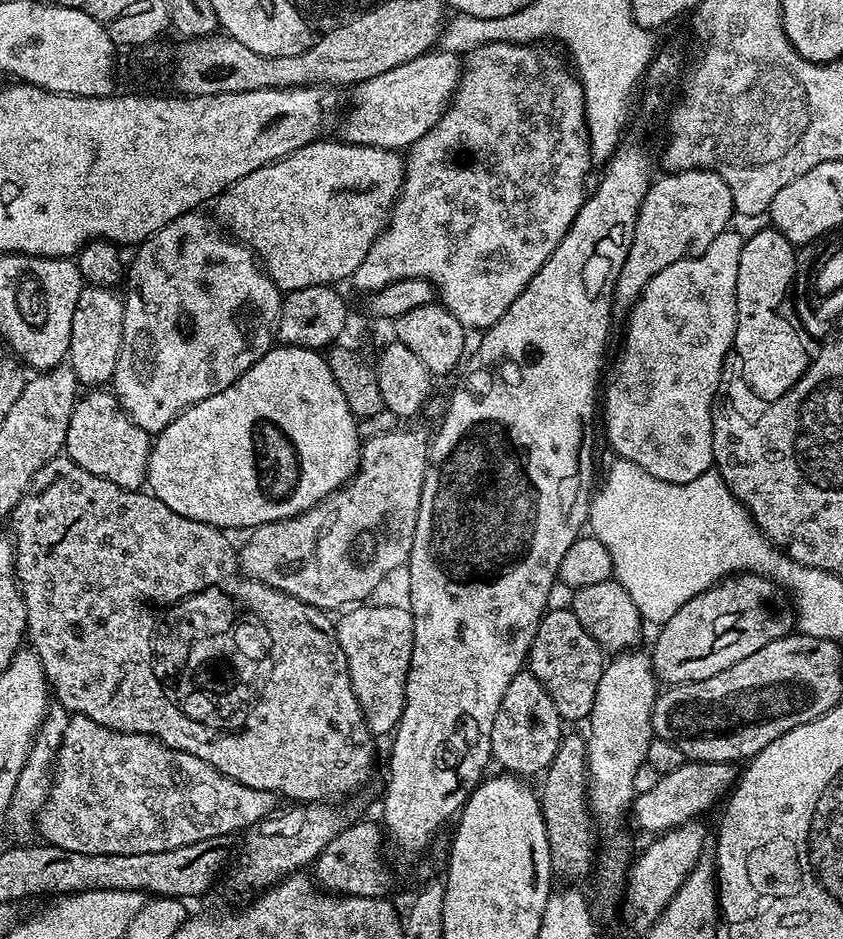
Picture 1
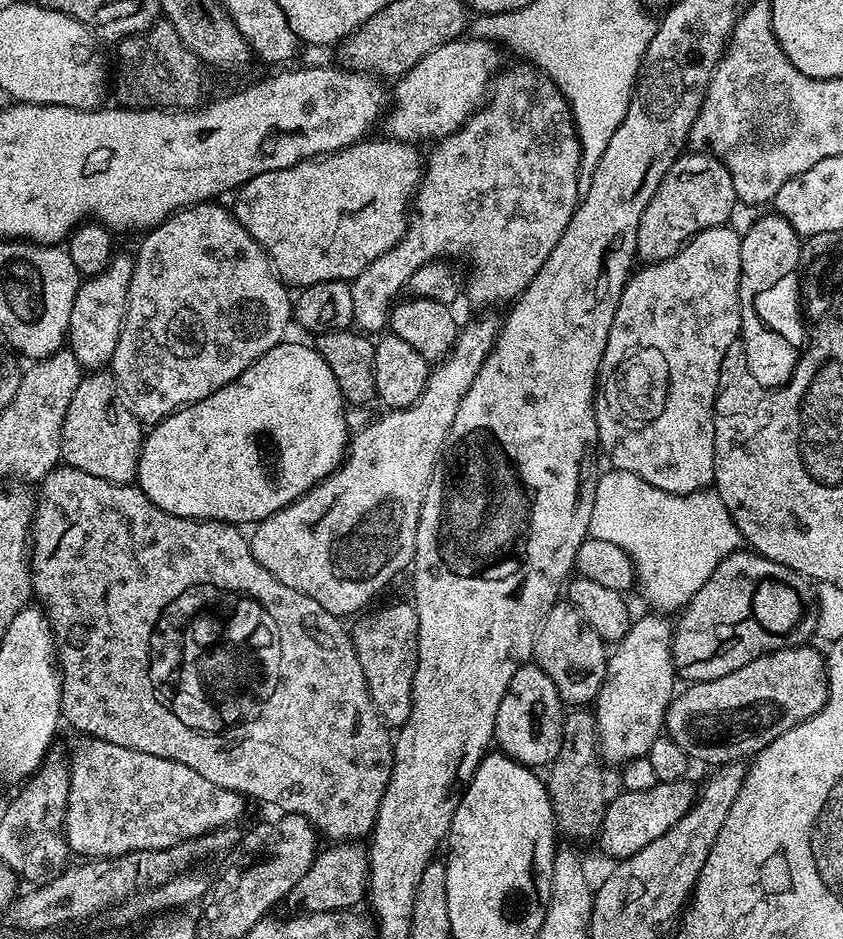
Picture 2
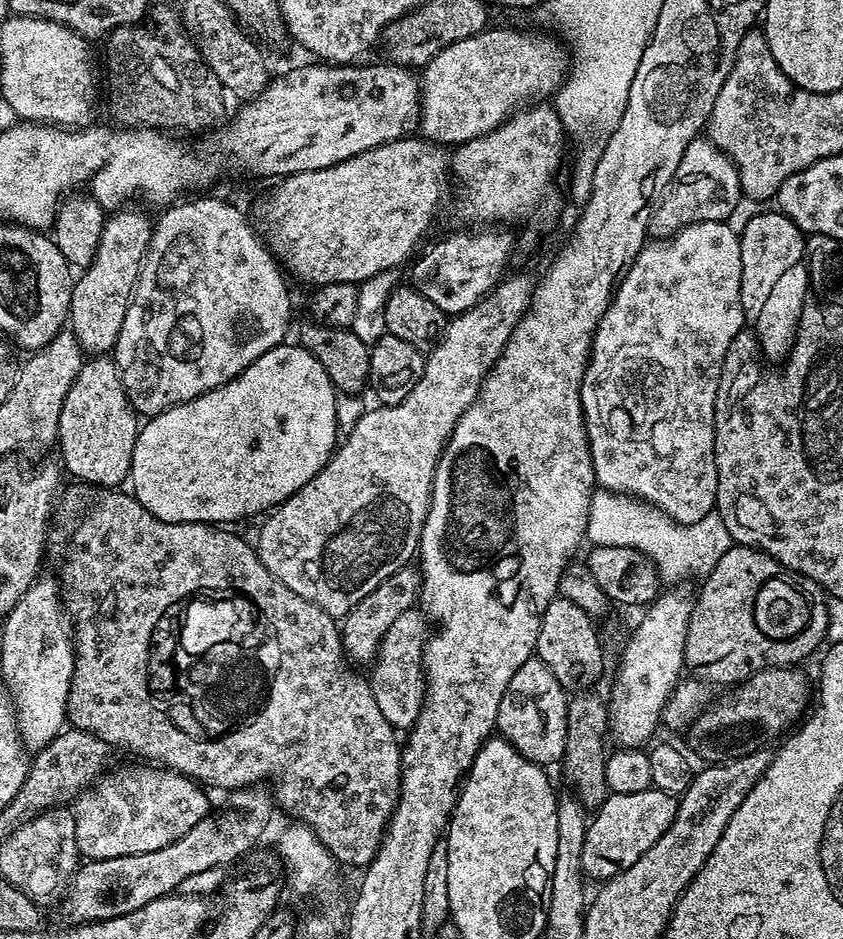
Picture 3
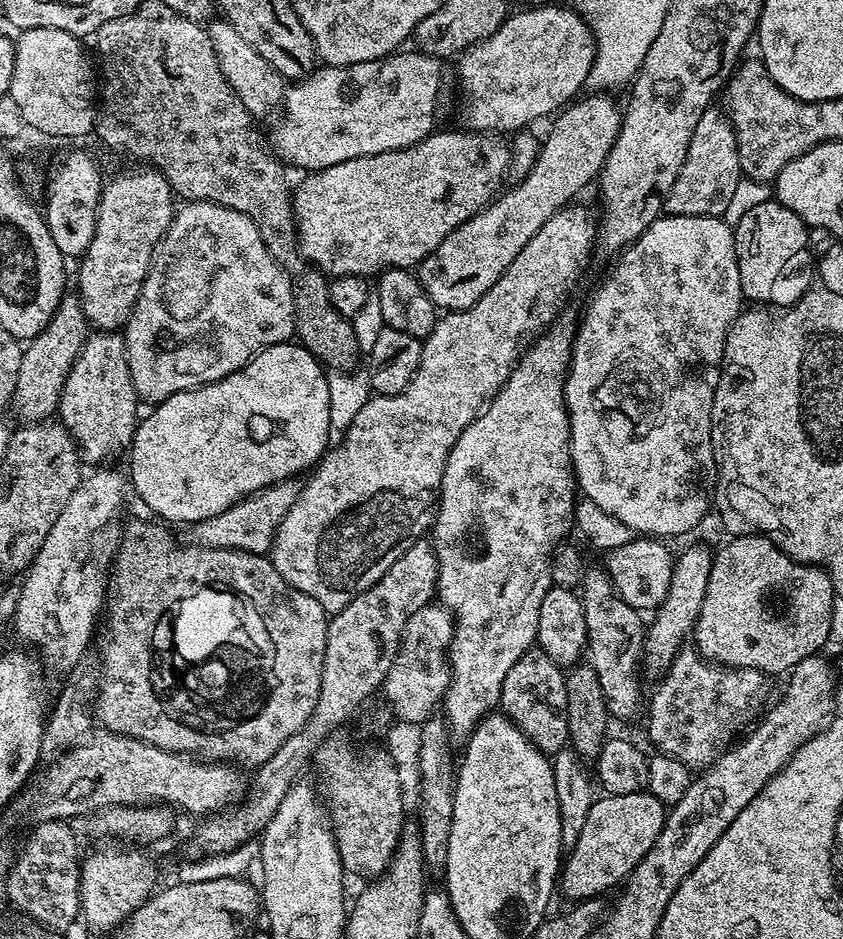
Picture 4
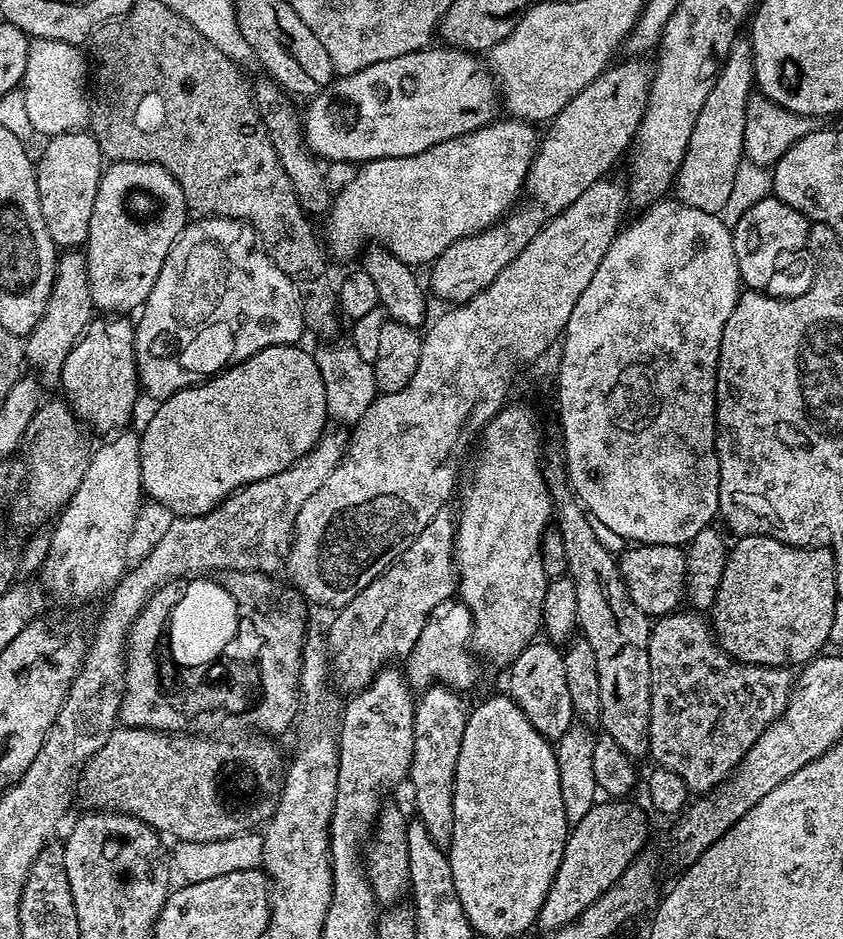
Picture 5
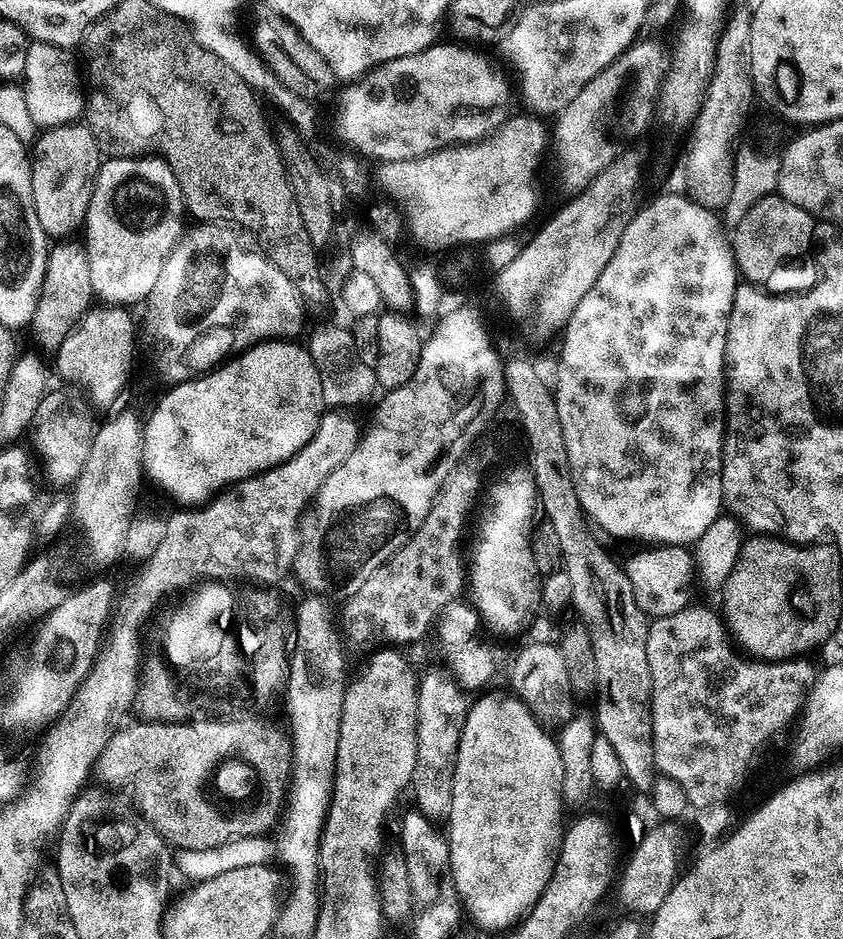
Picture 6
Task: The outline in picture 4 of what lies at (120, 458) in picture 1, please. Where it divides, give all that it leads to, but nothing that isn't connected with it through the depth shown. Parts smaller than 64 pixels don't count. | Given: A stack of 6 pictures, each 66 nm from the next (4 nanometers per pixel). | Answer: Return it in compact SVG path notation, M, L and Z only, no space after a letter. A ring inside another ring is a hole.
M119 331L89 335L62 386L58 409L59 423L72 435L87 463L89 460L92 466L103 465L131 445L138 423L136 404L138 397L130 378L123 335Z

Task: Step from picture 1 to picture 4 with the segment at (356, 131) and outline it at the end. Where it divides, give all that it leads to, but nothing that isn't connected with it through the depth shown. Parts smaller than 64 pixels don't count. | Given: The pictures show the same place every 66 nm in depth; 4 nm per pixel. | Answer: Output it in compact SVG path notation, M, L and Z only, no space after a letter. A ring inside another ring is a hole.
M548 4L545 8L528 8L525 12L513 11L490 38L479 40L459 53L455 61L456 80L460 83L460 120L465 129L481 134L515 134L543 116L559 113L577 99L582 90L580 87L584 88L588 83L595 62L596 37L580 13L568 8Z

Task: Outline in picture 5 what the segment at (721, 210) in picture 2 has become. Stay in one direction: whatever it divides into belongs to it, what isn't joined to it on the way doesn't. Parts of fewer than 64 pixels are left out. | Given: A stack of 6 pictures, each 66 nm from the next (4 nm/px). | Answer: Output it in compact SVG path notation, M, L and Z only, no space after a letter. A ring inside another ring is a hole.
M737 38L727 47L728 57L725 60L723 57L716 81L712 84L710 94L706 94L702 114L698 114L698 122L694 122L694 134L690 134L680 173L674 181L674 196L680 203L717 214L730 198L734 174L738 174L738 166L744 156L746 106L756 78L751 43L747 39Z

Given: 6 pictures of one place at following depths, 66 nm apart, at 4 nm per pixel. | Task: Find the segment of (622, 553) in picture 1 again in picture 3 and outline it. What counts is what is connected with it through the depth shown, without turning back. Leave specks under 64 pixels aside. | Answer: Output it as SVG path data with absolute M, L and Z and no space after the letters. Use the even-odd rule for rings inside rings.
M615 490L593 491L586 540L592 546L613 544L637 548L655 562L661 581L672 586L687 581L684 580L687 576L707 576L718 558L734 544L719 514L701 516L691 522L671 520L656 505Z

